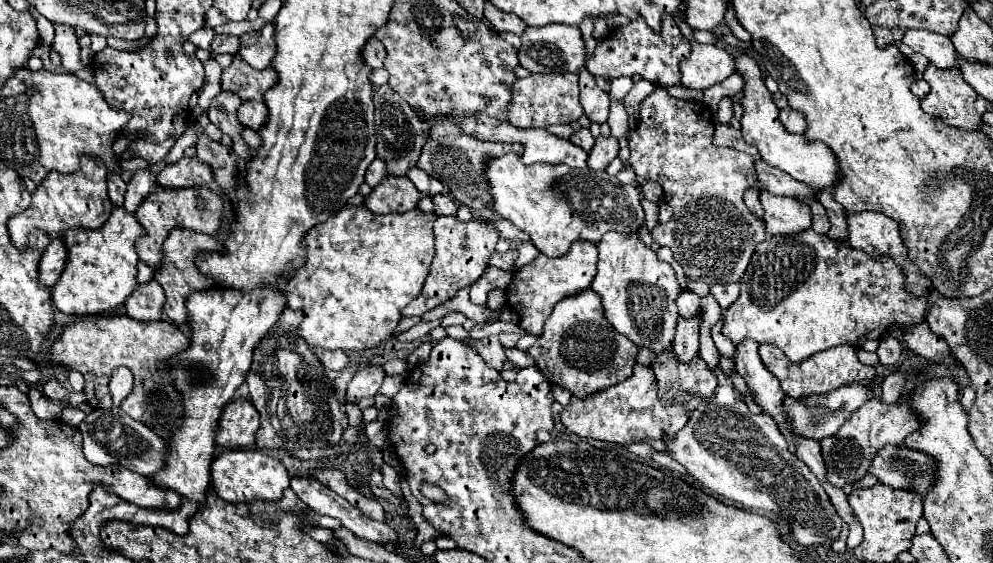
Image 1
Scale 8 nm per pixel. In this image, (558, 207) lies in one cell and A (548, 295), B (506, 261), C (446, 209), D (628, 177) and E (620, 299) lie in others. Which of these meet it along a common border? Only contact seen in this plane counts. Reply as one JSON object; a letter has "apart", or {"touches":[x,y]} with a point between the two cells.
{"A":{"touches":[569,249]},"B":"apart","C":"apart","D":{"touches":[630,185]},"E":{"touches":[618,232]}}

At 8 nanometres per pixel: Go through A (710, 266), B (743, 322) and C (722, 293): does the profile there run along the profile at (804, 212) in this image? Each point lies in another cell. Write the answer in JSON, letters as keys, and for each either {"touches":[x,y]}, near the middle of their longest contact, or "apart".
{"A":{"touches":[765,227]},"B":{"touches":[789,235]},"C":"apart"}

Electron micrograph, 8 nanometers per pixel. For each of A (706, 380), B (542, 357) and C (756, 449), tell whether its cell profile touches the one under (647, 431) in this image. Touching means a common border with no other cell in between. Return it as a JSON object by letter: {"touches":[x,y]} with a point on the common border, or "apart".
{"A":{"touches":[674,397]},"B":{"touches":[605,389]},"C":{"touches":[678,431]}}

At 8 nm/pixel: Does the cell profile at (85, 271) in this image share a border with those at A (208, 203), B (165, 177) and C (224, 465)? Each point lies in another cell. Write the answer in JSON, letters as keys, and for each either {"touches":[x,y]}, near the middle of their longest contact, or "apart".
{"A":{"touches":[140,237]},"B":"apart","C":"apart"}

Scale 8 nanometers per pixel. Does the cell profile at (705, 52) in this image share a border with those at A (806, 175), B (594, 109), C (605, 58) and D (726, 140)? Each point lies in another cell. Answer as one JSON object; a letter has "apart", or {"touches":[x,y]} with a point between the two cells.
{"A":{"touches":[734,61]},"B":"apart","C":{"touches":[689,48]},"D":"apart"}

